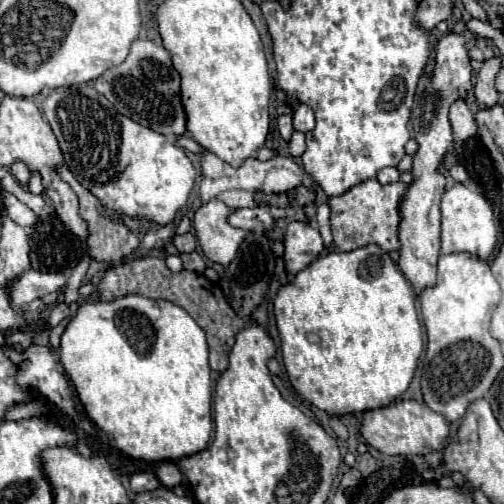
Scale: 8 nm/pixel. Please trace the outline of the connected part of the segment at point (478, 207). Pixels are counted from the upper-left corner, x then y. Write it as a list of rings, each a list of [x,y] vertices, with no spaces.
[[[455,183],[441,199],[441,253],[469,251],[489,259],[497,241],[497,222],[489,201],[475,189]]]

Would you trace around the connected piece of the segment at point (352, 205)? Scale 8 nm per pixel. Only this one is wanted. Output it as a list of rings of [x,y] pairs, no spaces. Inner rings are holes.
[[[367,179],[351,189],[347,193],[329,197],[331,205],[331,233],[333,241],[341,251],[353,251],[365,245],[379,245],[383,251],[397,251],[399,239],[397,239],[397,225],[399,225],[399,201],[403,197],[403,191],[407,185],[403,183],[389,183],[379,185],[377,179]]]

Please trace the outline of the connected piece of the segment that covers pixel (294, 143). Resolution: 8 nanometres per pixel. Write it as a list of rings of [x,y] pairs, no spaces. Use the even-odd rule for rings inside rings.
[[[295,131],[293,133],[293,137],[291,137],[291,141],[289,141],[289,151],[291,151],[291,155],[293,157],[301,157],[303,153],[305,153],[305,135],[303,133],[299,133],[299,131]]]

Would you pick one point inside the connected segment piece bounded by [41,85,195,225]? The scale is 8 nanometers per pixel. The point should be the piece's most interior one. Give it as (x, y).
(132, 170)

